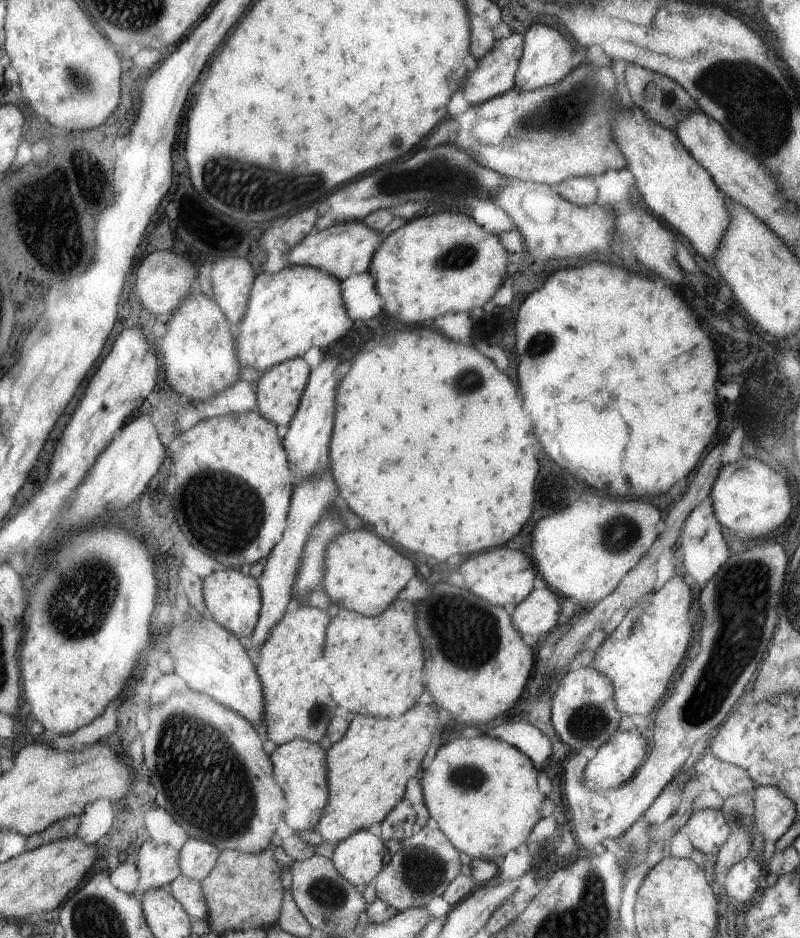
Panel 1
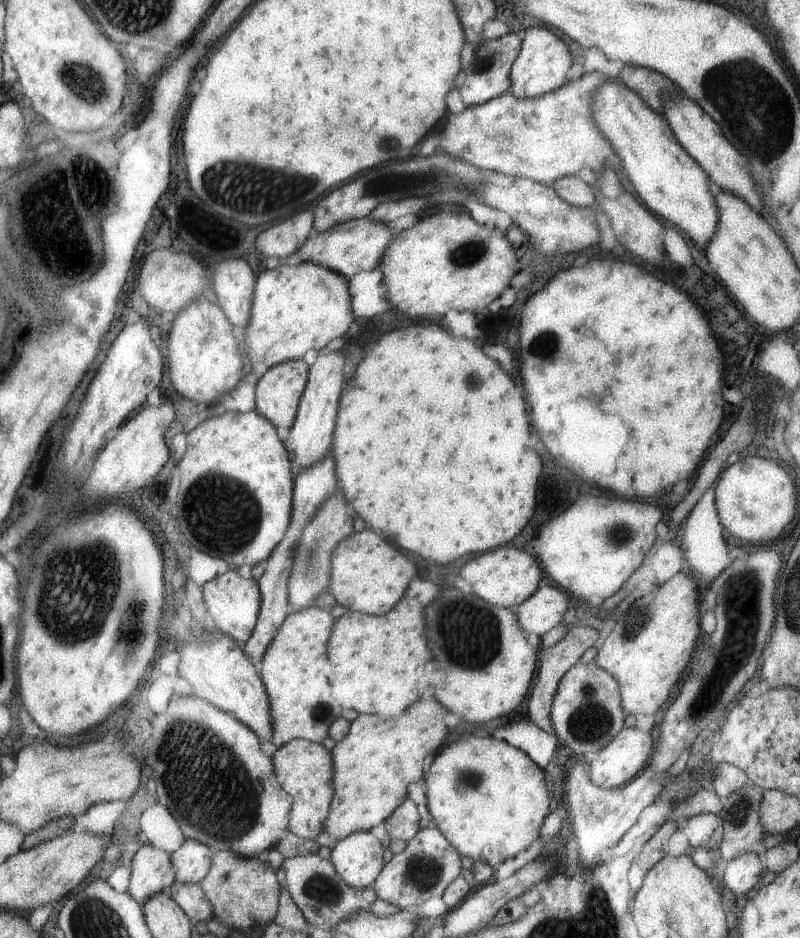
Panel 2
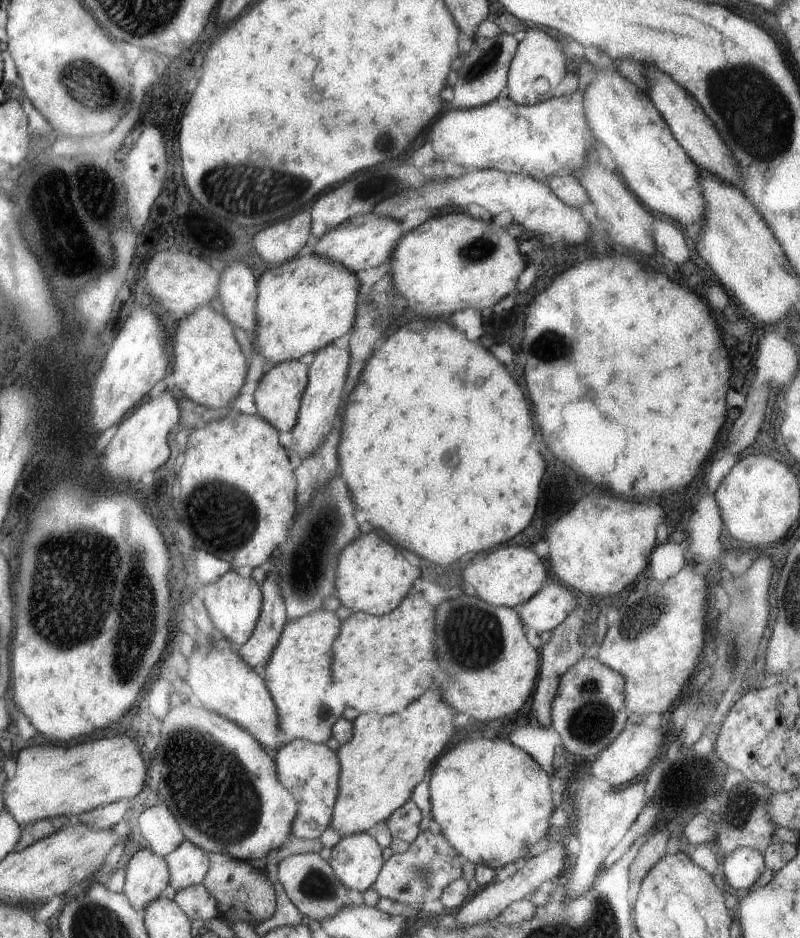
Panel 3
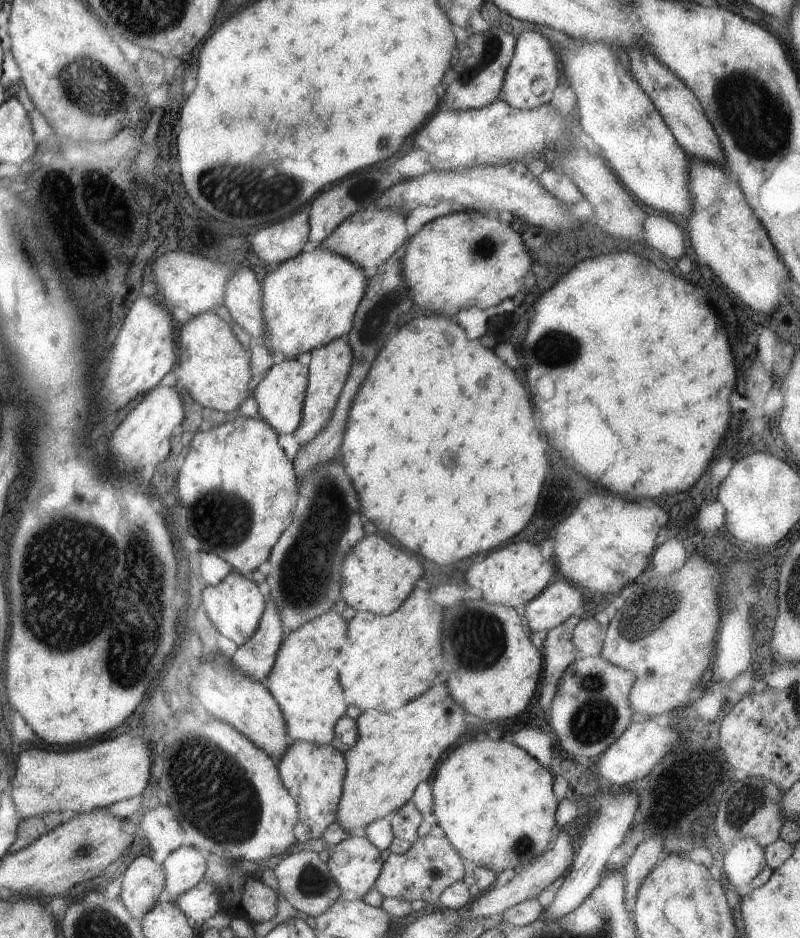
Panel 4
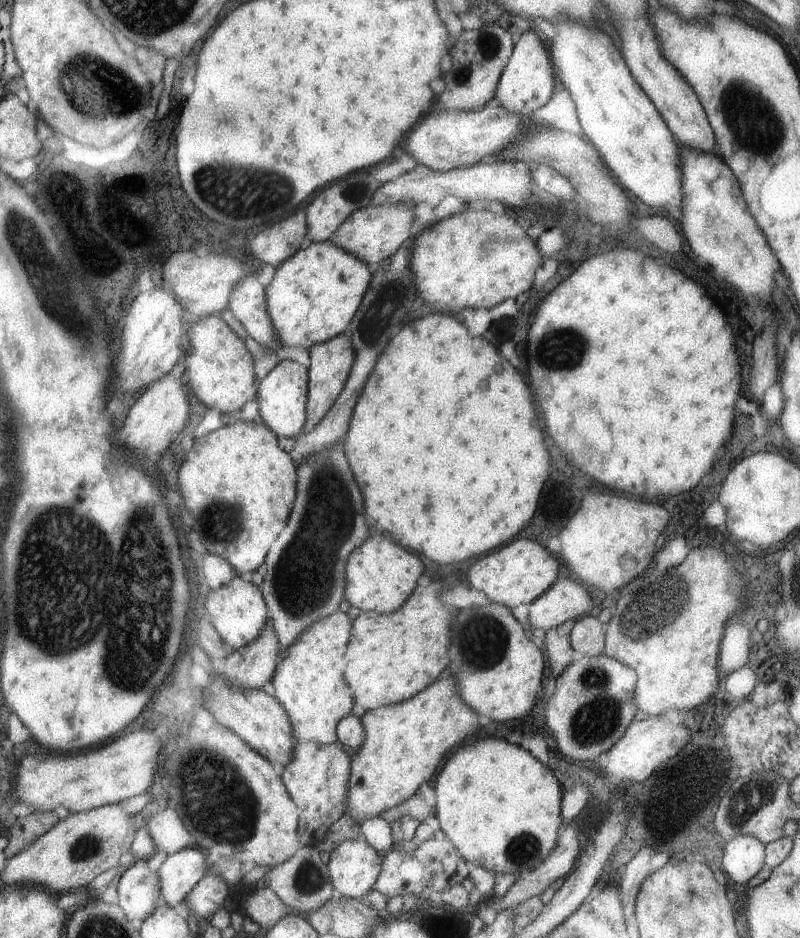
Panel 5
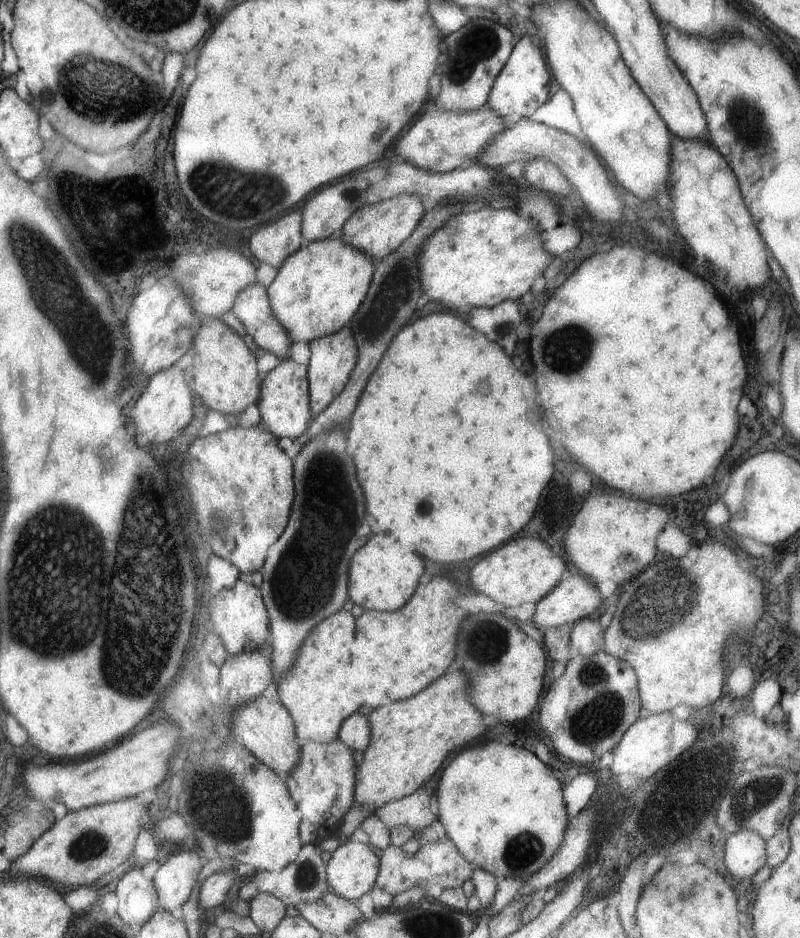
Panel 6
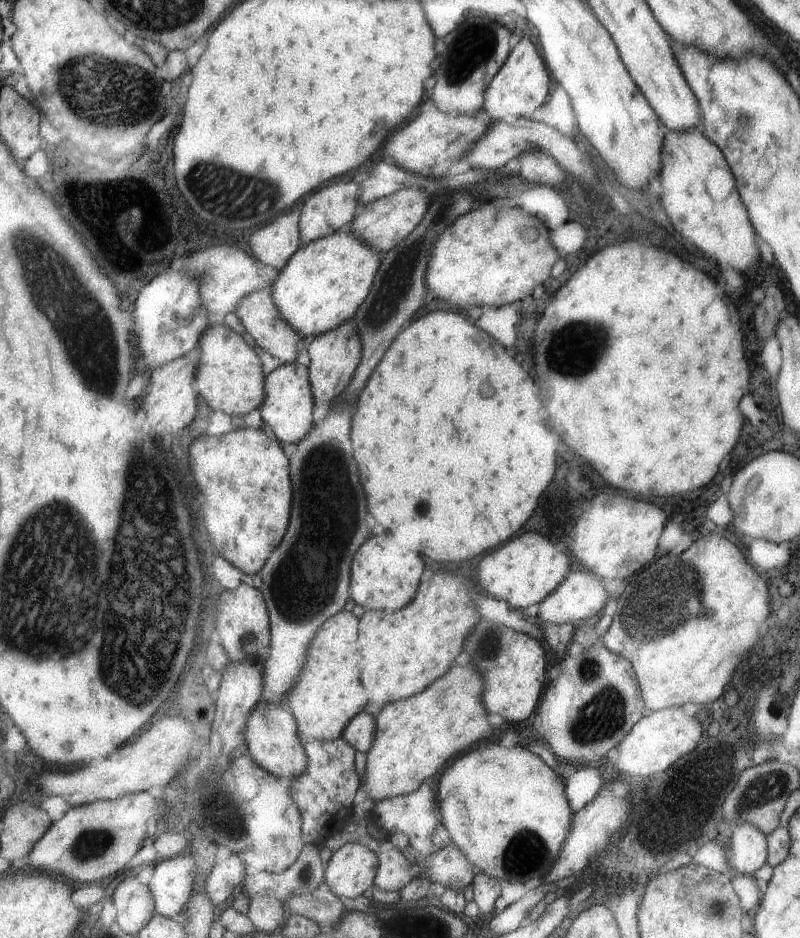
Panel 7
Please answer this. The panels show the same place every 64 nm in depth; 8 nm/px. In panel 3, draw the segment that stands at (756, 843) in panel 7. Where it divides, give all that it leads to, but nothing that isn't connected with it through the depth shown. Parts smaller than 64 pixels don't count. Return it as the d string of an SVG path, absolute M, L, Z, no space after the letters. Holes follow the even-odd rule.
M737 848L729 856L725 856L725 862L717 874L719 882L729 886L729 892L753 888L755 880L765 870L765 858L761 852L751 848Z

